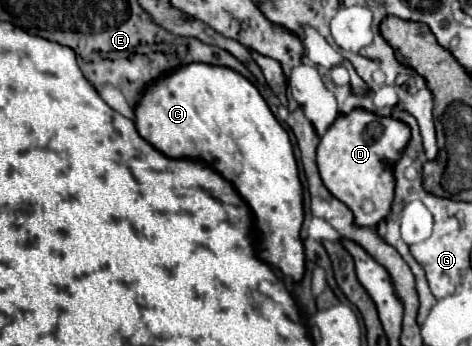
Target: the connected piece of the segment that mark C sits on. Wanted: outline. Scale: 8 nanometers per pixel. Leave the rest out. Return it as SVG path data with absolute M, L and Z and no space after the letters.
M186 64L186 68L178 68L178 72L170 72L166 80L158 80L154 88L146 88L142 100L138 100L138 108L134 108L134 122L138 126L140 120L140 136L158 148L162 154L170 158L198 158L210 164L216 172L220 172L232 186L242 194L242 198L250 204L256 226L260 230L260 258L274 268L278 268L284 276L290 276L294 282L304 276L304 246L300 240L300 226L304 220L302 212L302 184L298 178L298 166L292 152L290 138L280 122L274 118L266 100L258 92L258 88L226 66L214 64Z

